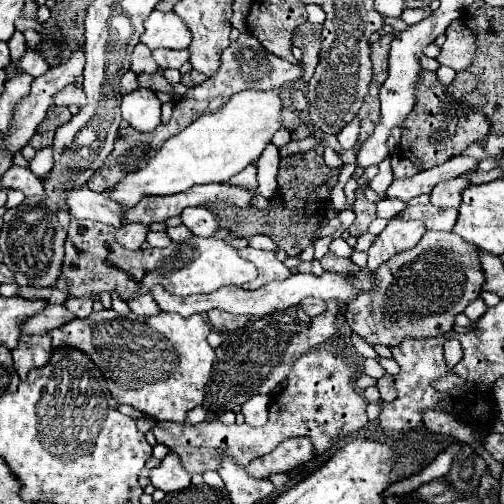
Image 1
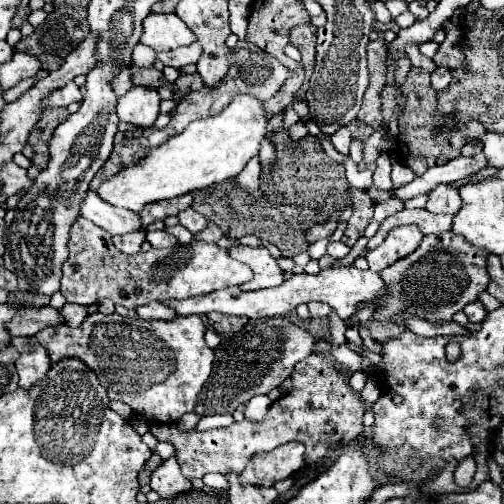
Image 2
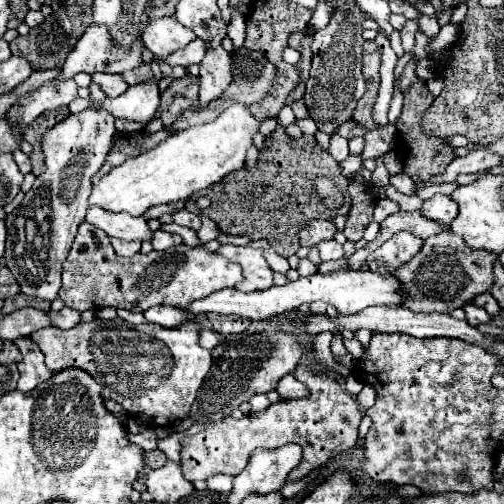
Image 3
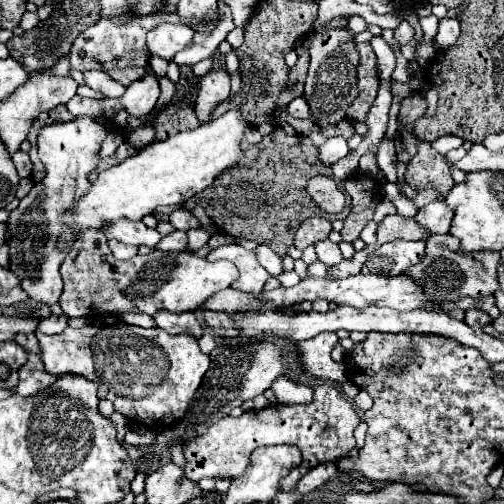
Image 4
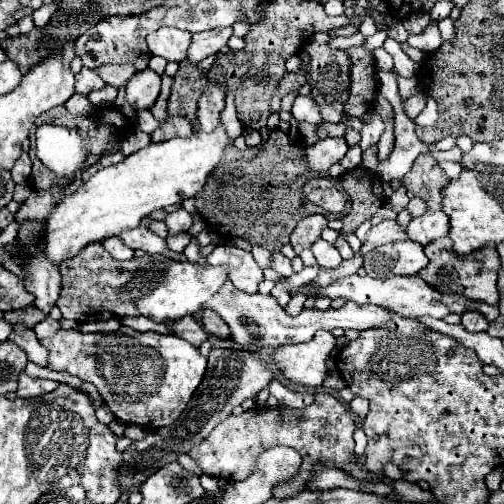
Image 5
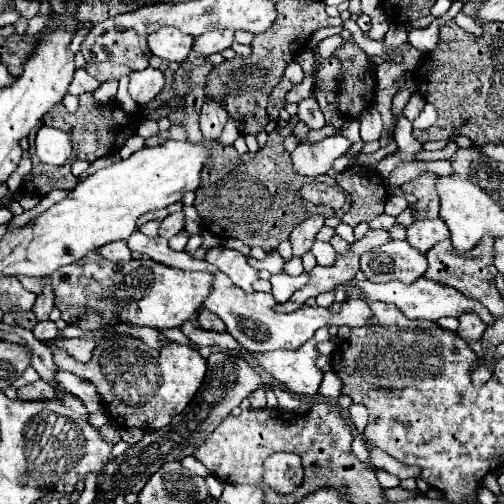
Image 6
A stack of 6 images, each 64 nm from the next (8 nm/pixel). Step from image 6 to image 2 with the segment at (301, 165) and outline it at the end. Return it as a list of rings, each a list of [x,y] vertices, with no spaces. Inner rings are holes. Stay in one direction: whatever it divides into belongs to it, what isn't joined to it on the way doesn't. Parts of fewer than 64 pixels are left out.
[[[340,128],[336,134],[332,134],[332,146],[340,152],[340,154],[348,154],[348,146],[352,142],[350,130],[348,128]]]

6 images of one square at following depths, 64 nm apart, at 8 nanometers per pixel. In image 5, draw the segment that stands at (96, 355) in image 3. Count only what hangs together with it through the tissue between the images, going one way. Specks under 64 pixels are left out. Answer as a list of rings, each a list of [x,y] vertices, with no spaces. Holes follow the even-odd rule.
[[[122,328],[116,334],[80,334],[76,330],[58,330],[52,338],[42,340],[42,346],[48,348],[48,368],[50,370],[66,370],[86,382],[92,382],[106,406],[112,410],[114,418],[124,424],[136,426],[170,426],[186,408],[194,390],[202,382],[206,372],[206,358],[198,352],[196,346],[188,344],[180,336],[162,336],[156,332],[136,332],[130,328]]]

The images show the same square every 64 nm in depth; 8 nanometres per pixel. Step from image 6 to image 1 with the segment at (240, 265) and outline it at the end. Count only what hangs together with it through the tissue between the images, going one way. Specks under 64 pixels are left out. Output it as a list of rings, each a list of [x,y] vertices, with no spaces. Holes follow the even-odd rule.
[[[246,246],[244,250],[240,250],[240,256],[248,262],[252,262],[256,268],[258,268],[258,278],[250,284],[246,284],[244,288],[250,288],[250,290],[256,290],[264,284],[270,284],[274,280],[284,280],[290,276],[290,270],[276,258],[274,252],[270,250],[256,250],[256,248],[250,248]]]

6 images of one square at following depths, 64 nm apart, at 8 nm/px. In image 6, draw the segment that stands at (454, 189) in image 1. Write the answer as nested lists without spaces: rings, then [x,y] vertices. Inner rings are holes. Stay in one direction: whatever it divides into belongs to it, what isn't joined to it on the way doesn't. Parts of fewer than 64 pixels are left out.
[[[440,218],[414,222],[408,228],[408,236],[406,236],[408,244],[412,244],[412,248],[416,248],[420,254],[426,254],[428,248],[432,248],[434,244],[438,244],[438,242],[442,242],[446,238],[450,238],[448,228]]]

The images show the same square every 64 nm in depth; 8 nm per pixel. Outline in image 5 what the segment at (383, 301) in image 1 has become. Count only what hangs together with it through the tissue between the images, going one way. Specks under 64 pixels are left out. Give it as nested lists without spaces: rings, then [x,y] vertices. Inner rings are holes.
[[[440,238],[434,240],[432,244],[428,244],[424,248],[430,264],[420,272],[420,278],[424,282],[428,282],[430,286],[434,286],[436,290],[444,292],[444,294],[462,294],[470,300],[480,300],[492,306],[498,306],[498,288],[496,288],[496,278],[498,278],[498,270],[500,270],[500,260],[498,260],[498,252],[496,248],[492,248],[492,244],[488,244],[488,248],[478,248],[476,252],[470,252],[466,256],[460,256],[452,250],[452,240]]]

